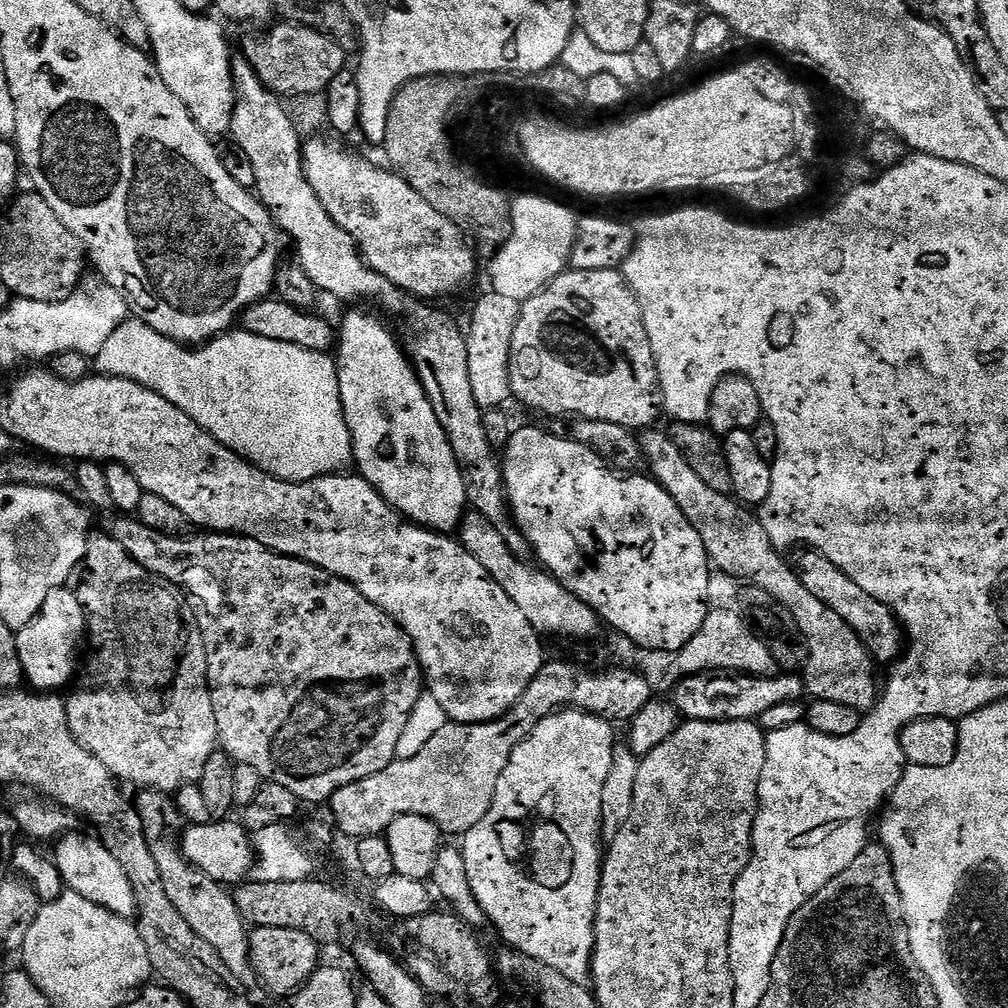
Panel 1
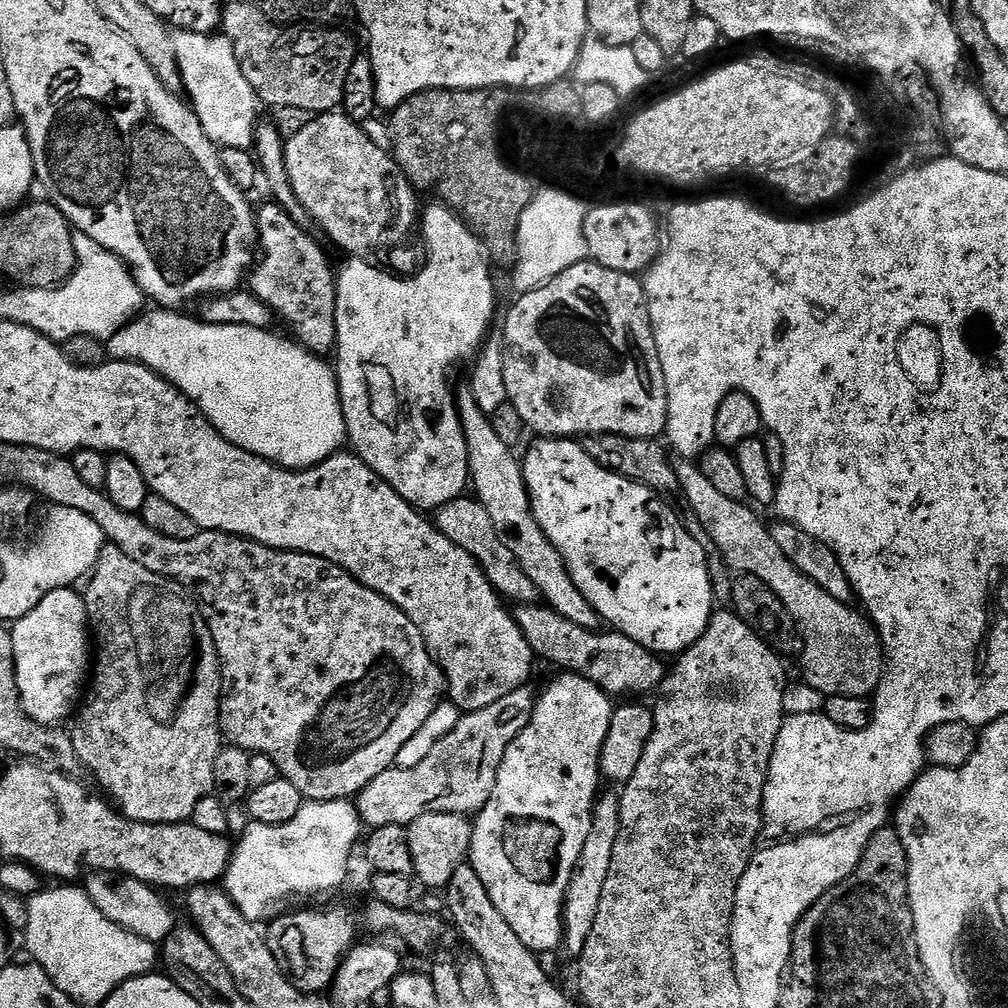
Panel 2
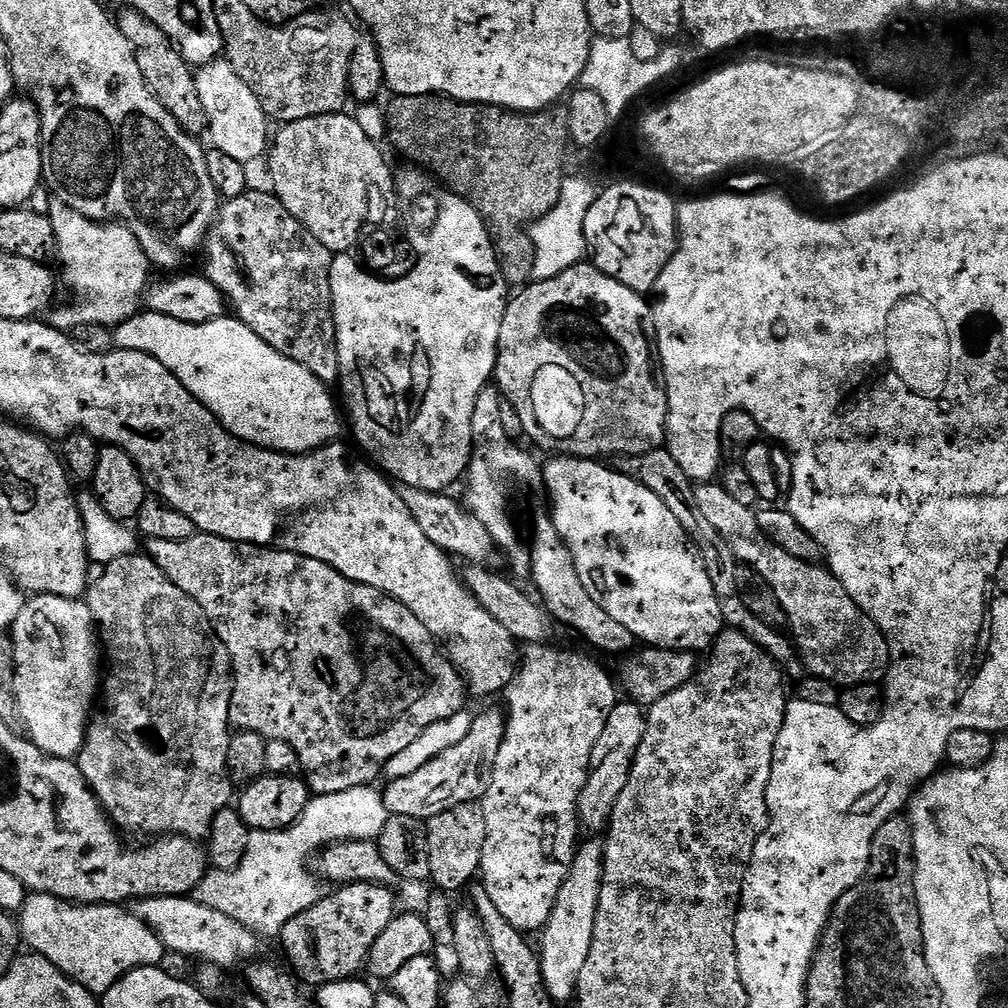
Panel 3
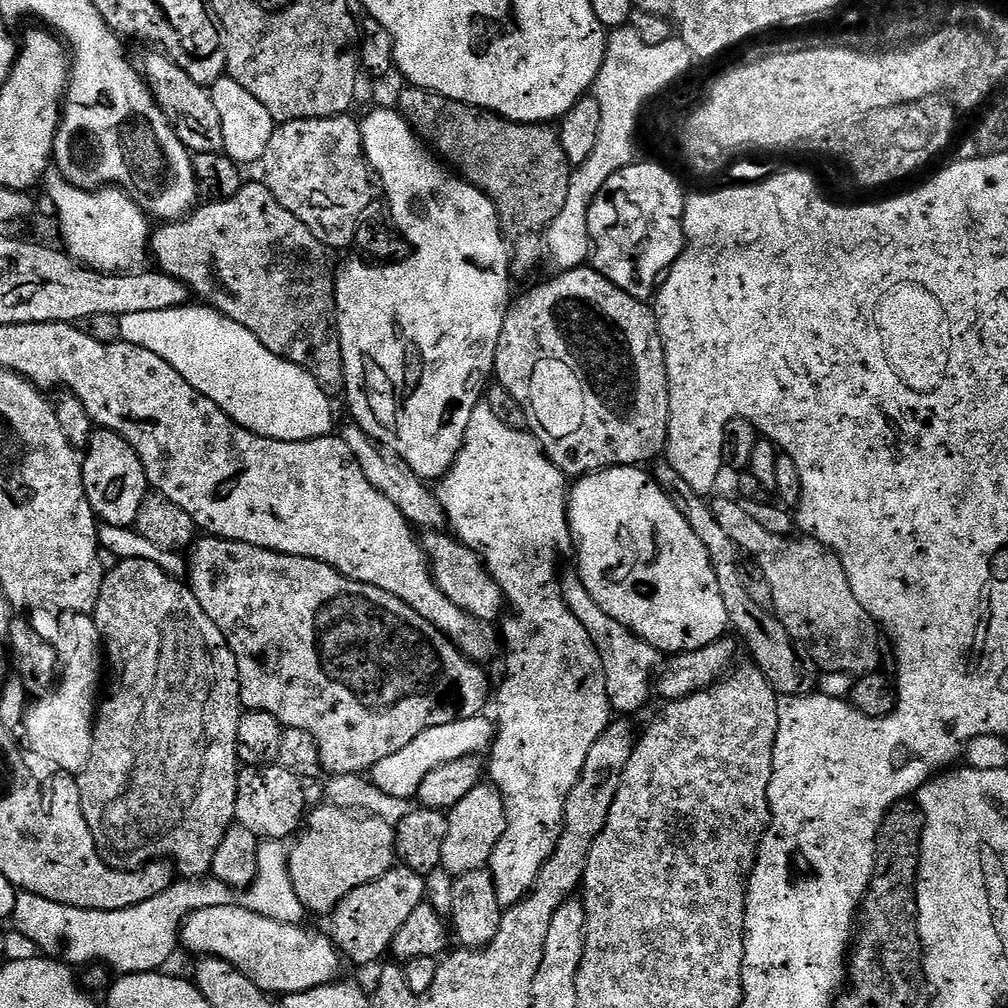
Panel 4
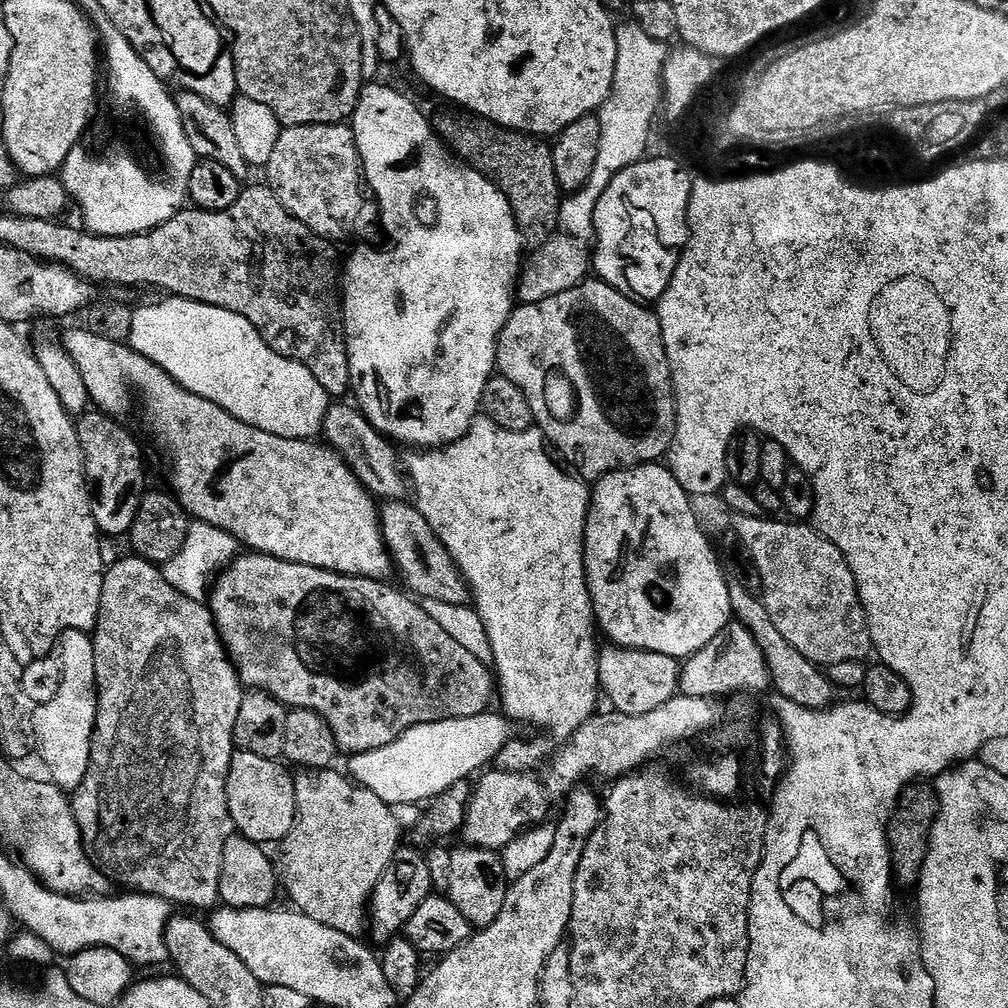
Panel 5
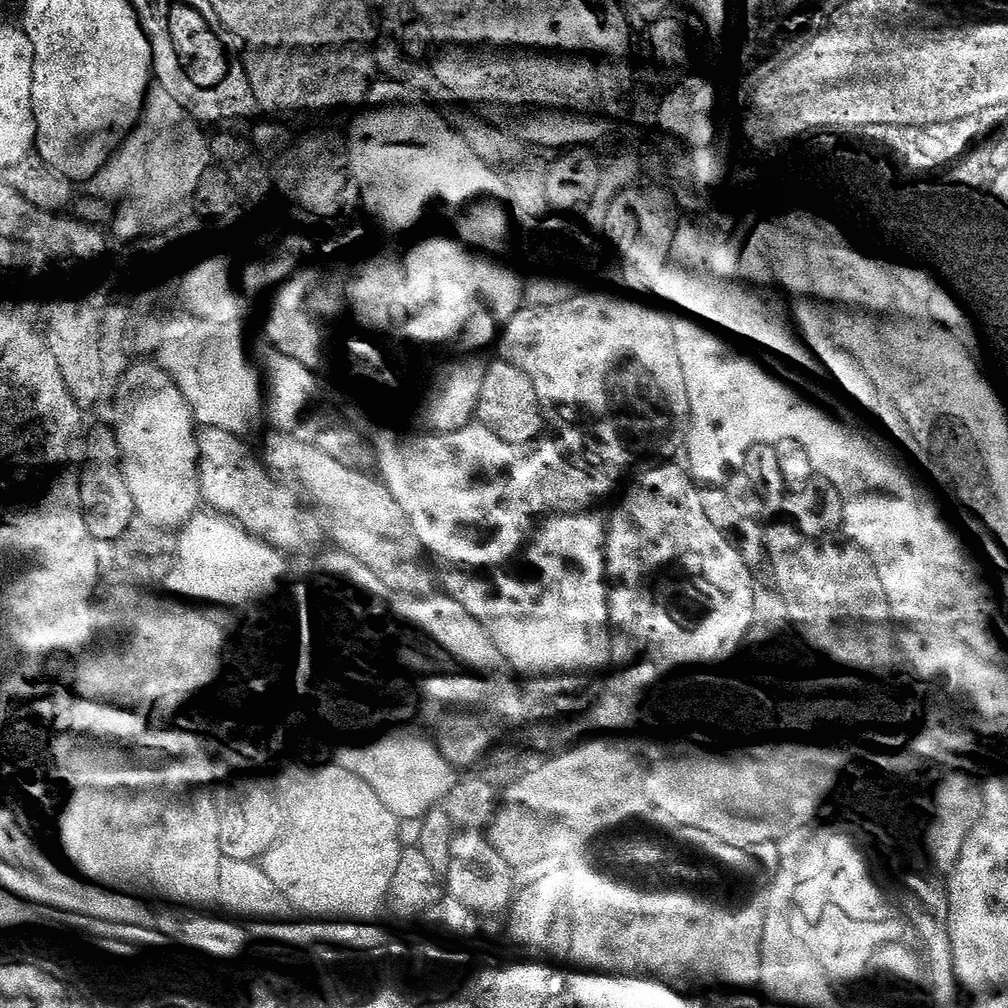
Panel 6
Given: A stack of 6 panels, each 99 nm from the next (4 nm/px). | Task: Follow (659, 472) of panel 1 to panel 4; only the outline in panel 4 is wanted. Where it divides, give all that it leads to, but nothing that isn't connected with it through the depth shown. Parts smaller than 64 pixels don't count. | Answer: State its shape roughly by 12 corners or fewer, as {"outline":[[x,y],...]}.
{"outline":[[712,500],[821,673],[880,672],[882,632],[835,552]]}

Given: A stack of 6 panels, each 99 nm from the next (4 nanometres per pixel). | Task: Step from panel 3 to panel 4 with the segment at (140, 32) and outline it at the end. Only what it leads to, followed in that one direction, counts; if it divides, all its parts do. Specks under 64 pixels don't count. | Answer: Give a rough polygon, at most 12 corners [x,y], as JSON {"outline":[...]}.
{"outline":[[163,51],[148,60],[156,105],[193,153],[224,152],[212,93]]}

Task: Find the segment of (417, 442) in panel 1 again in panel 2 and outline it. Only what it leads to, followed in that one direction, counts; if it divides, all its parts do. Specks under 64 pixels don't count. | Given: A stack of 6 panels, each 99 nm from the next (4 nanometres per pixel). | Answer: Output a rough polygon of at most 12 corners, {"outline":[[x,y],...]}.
{"outline":[[423,209],[415,276],[338,268],[355,455],[424,514],[465,495],[448,375],[496,312],[486,249]]}

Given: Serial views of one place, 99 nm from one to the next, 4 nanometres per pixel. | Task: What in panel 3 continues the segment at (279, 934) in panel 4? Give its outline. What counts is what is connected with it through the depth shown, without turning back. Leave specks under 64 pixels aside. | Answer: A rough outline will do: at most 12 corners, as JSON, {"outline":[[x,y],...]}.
{"outline":[[194,898],[130,912],[169,953],[231,970],[257,959],[256,933]]}

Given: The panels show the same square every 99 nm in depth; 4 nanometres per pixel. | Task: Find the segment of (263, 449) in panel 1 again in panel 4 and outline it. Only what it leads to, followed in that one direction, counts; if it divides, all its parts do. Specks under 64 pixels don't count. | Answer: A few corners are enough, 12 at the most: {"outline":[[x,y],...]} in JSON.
{"outline":[[207,306],[126,314],[120,340],[170,362],[238,426],[333,431],[306,369]]}

